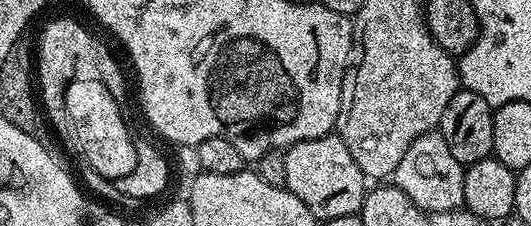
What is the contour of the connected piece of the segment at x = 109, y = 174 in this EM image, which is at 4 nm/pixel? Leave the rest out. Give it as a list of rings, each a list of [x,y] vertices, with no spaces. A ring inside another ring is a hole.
[[[75,78],[66,88],[66,117],[70,119],[70,132],[78,139],[78,148],[87,160],[89,171],[100,174],[103,181],[125,181],[137,162],[135,137],[122,117],[123,105],[97,78]]]

